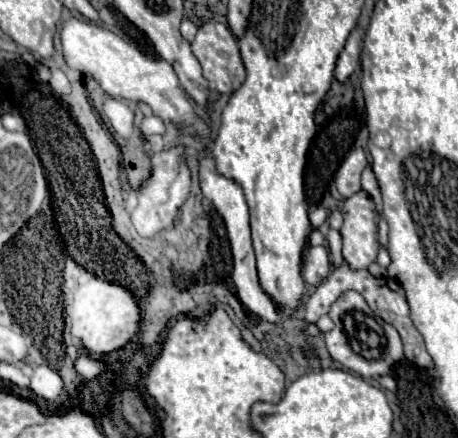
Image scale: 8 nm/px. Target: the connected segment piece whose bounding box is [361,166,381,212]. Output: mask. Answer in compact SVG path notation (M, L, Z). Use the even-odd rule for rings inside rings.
M367 166L367 168L363 170L363 174L361 174L361 186L363 186L363 188L371 194L371 198L375 200L377 212L381 212L381 192L379 192L379 184L377 184L377 180L375 180L375 174L373 174L371 166Z

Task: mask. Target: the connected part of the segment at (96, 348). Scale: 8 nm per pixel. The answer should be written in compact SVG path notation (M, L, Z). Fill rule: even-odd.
M99 278L79 286L71 304L71 334L77 336L91 354L109 354L123 348L139 330L139 306L129 290Z

